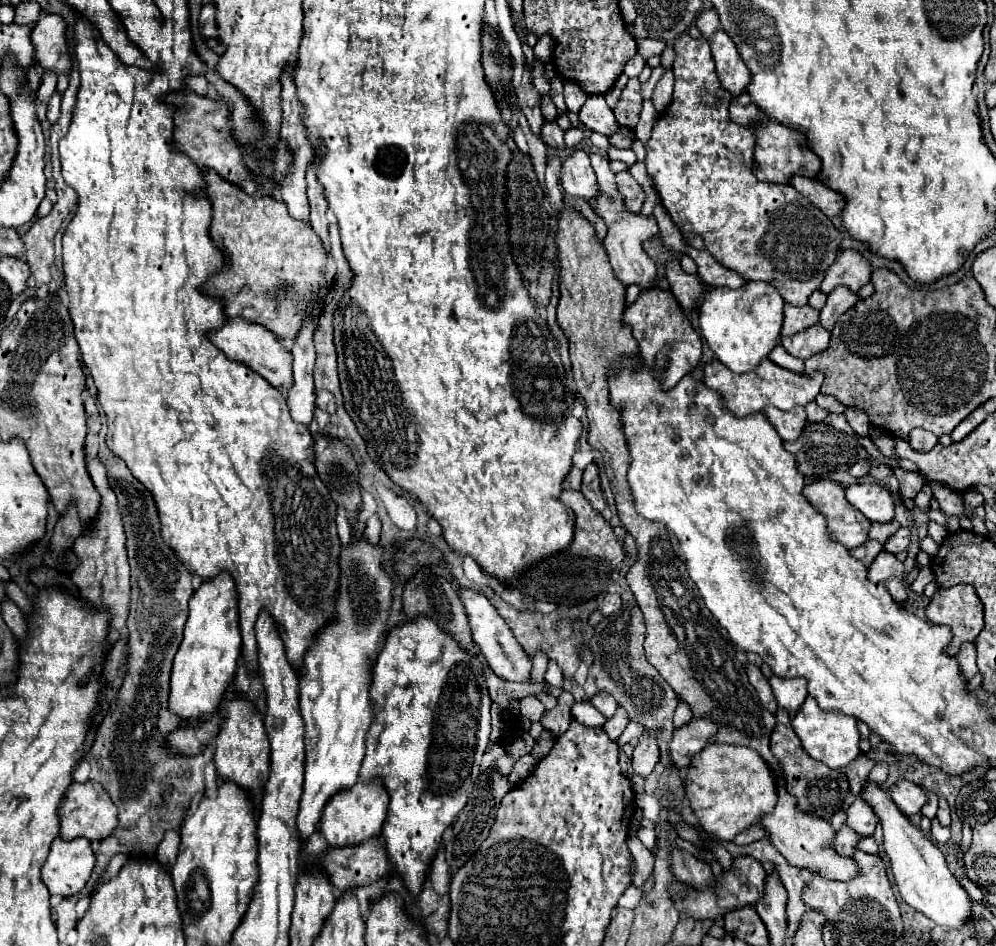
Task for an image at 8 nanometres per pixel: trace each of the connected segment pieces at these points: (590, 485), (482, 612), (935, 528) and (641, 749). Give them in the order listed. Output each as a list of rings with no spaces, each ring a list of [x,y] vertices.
[[[595,463],[587,465],[587,469],[583,471],[583,481],[581,481],[581,493],[585,495],[587,501],[591,501],[591,505],[597,511],[603,511],[605,501],[603,501],[603,493],[599,487],[599,469]]]
[[[459,587],[457,595],[465,607],[467,619],[469,619],[469,627],[471,627],[471,637],[475,641],[475,645],[479,647],[481,655],[487,659],[491,671],[495,675],[501,675],[507,681],[517,681],[517,683],[529,683],[529,673],[531,673],[531,657],[525,653],[525,649],[519,645],[519,641],[515,639],[515,635],[511,633],[511,629],[507,627],[507,623],[501,619],[501,615],[497,613],[497,609],[491,605],[491,601],[473,589],[465,589]]]
[[[929,521],[928,523],[928,535],[938,544],[941,545],[945,540],[945,537],[949,535],[949,531],[942,525]]]
[[[643,735],[637,743],[637,747],[633,749],[633,771],[641,777],[647,777],[655,765],[659,761],[659,747],[657,747],[657,739],[653,739],[653,735]]]

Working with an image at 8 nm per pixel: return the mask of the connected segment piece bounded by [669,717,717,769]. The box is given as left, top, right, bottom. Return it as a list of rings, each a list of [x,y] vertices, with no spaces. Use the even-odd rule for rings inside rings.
[[[693,719],[689,725],[675,729],[673,739],[669,743],[669,757],[677,769],[689,767],[689,761],[695,753],[699,753],[707,743],[709,737],[717,733],[717,725],[709,719]]]

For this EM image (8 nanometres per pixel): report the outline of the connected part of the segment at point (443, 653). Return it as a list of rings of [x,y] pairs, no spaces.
[[[417,617],[389,631],[385,647],[373,665],[373,683],[369,693],[369,699],[373,701],[373,723],[365,735],[365,757],[359,777],[377,777],[383,781],[391,799],[381,833],[385,851],[411,897],[419,897],[441,837],[467,805],[469,793],[479,777],[481,757],[491,733],[491,699],[481,671],[481,661],[461,651],[457,641],[427,617]]]

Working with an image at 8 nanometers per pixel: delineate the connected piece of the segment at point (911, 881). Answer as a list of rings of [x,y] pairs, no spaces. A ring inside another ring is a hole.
[[[865,779],[861,797],[865,797],[865,803],[873,807],[873,813],[881,821],[883,851],[891,863],[891,871],[901,893],[901,899],[945,929],[961,929],[965,923],[969,923],[973,919],[971,899],[967,891],[959,885],[957,877],[949,871],[945,857],[937,849],[937,845],[931,839],[927,839],[927,835],[919,827],[915,827],[909,821],[909,817],[905,817],[899,811],[899,807],[889,799],[889,793],[883,791],[879,783]]]

